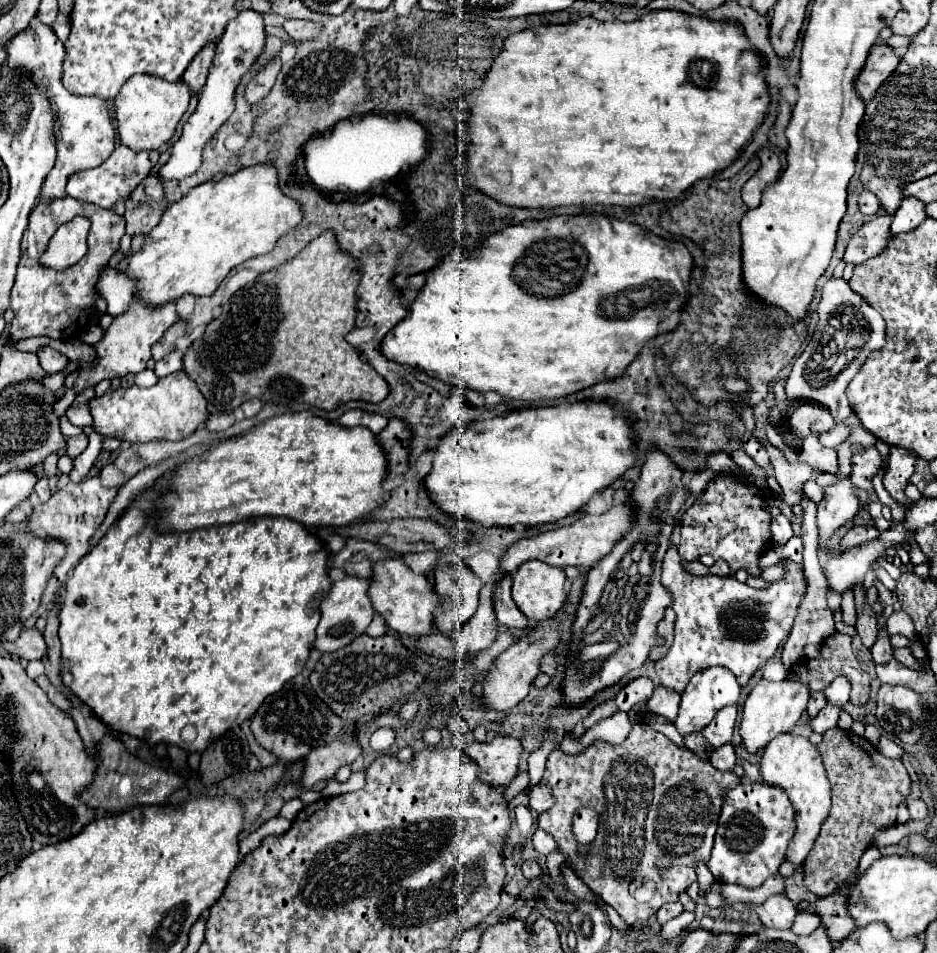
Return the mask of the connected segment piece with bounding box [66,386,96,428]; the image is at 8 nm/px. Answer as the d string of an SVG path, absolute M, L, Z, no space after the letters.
M94 386L84 388L84 390L76 396L74 404L72 404L72 406L68 408L68 412L66 412L68 420L70 420L74 426L80 426L80 428L92 426L92 414L90 414L90 410L88 410L88 402L90 402L90 398L94 398L94 396L96 396Z

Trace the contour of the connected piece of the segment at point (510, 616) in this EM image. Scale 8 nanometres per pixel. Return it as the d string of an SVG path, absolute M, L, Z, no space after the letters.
M502 576L496 586L494 586L494 612L496 618L502 626L510 628L510 630L526 630L530 626L528 618L516 608L512 596L510 596L510 588L512 588L512 576Z

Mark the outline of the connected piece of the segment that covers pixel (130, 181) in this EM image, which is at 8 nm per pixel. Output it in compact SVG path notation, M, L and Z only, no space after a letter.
M118 144L116 150L108 156L108 160L104 160L100 166L80 170L74 176L70 176L68 184L66 184L66 194L72 198L78 198L78 200L84 200L84 202L92 202L102 208L112 208L118 198L122 198L122 196L128 198L132 194L132 190L140 184L140 180L146 178L150 168L152 168L152 164L148 160L146 150L136 152L124 144Z

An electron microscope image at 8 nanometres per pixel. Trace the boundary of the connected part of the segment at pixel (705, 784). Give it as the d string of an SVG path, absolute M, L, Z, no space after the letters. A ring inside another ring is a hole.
M640 722L632 726L632 732L620 746L598 740L584 748L580 754L552 750L546 760L542 782L552 786L556 804L538 816L538 826L554 834L564 858L572 864L584 884L606 904L610 904L628 926L632 926L654 916L662 904L678 902L678 896L686 892L688 886L696 880L696 864L710 858L726 792L738 786L740 778L734 772L722 772L714 768L708 760L702 760L692 750L674 744L670 738L656 732L650 724ZM580 808L592 808L600 818L596 840L590 844L586 854L578 852L580 844L576 844L576 836L572 832L572 818ZM636 876L654 882L652 900L638 902L630 894L630 884Z

